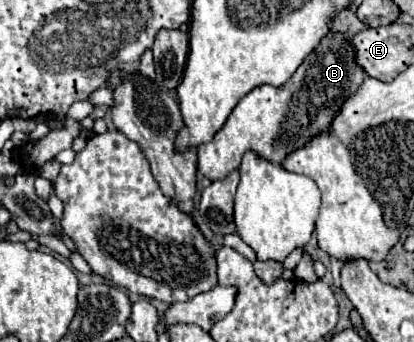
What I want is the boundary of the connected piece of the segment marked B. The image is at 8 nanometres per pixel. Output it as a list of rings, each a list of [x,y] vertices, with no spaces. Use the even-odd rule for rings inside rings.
[[[331,31],[307,55],[285,85],[259,85],[235,105],[215,137],[197,147],[199,171],[211,181],[225,179],[231,171],[239,169],[241,157],[249,149],[259,153],[263,159],[281,165],[291,151],[307,145],[315,135],[331,133],[331,119],[339,115],[339,107],[343,107],[343,103],[355,95],[363,79],[367,79],[367,73],[355,63],[355,47],[351,47],[345,33]]]

